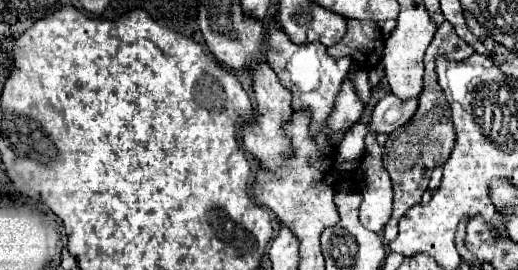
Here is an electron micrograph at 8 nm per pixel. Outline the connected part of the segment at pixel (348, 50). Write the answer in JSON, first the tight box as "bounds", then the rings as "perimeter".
{"bounds":[328,20,384,68],"perimeter":[[[346,20],[348,32],[346,36],[328,48],[332,58],[350,56],[354,64],[362,68],[372,68],[382,60],[384,52],[384,36],[380,26],[370,20]]]}

